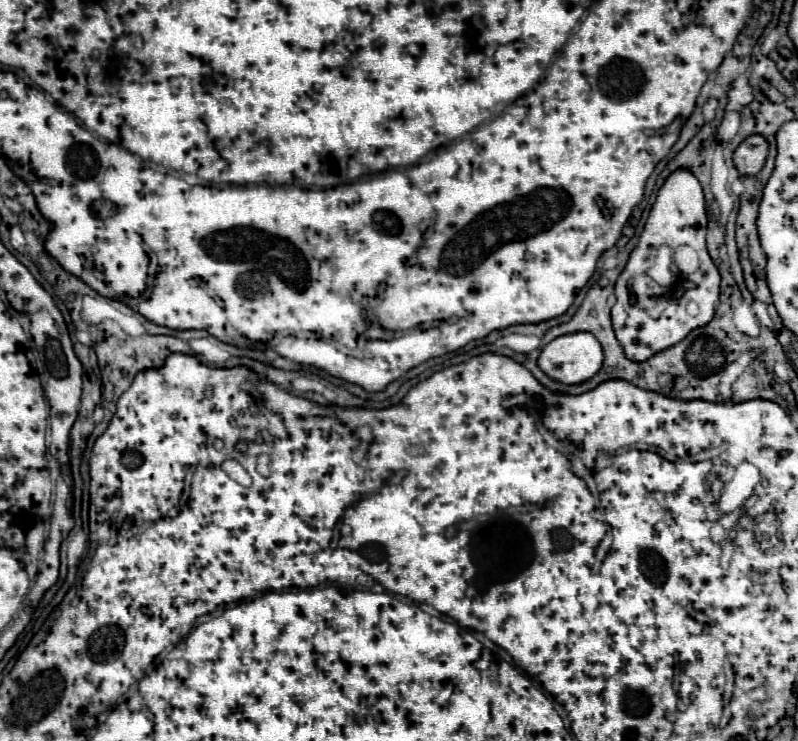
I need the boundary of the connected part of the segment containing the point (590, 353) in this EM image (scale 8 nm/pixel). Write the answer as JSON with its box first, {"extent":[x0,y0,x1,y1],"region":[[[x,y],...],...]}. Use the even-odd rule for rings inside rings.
{"extent":[538,333,602,385],"region":[[[570,333],[556,337],[542,349],[538,367],[558,383],[576,385],[594,377],[602,359],[602,347],[592,333]]]}

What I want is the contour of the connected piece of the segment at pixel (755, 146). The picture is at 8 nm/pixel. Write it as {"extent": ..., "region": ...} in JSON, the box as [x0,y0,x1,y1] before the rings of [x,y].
{"extent":[734,135,768,177],"region":[[[762,135],[746,137],[734,151],[734,167],[742,177],[758,175],[768,155],[768,143]]]}

